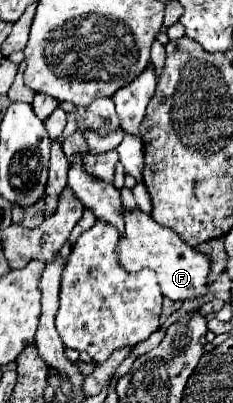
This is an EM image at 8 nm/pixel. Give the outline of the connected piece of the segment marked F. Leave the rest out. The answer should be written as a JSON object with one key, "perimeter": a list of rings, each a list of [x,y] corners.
{"perimeter":[[[139,207],[133,211],[123,209],[123,219],[125,219],[125,233],[119,237],[117,259],[127,273],[135,273],[141,267],[153,269],[157,273],[161,293],[173,301],[195,299],[207,293],[209,259],[205,255],[201,255],[185,241],[181,241],[181,237],[175,235],[171,229],[155,223],[153,217],[149,213],[143,213]]]}

